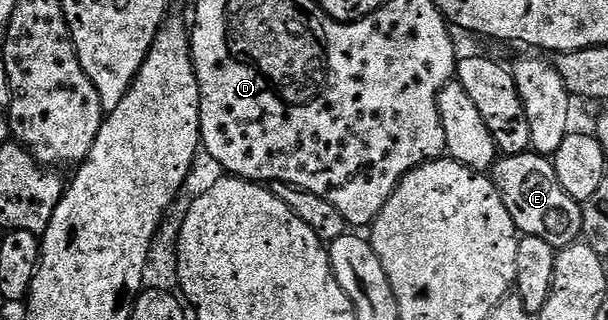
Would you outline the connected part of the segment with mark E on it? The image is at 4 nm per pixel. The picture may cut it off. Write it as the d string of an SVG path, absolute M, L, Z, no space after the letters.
M532 150L516 156L503 156L496 159L493 169L494 179L513 218L516 233L533 238L545 238L549 246L556 250L569 247L583 235L583 205L580 201L565 194L561 182L555 173L555 165L548 157Z

